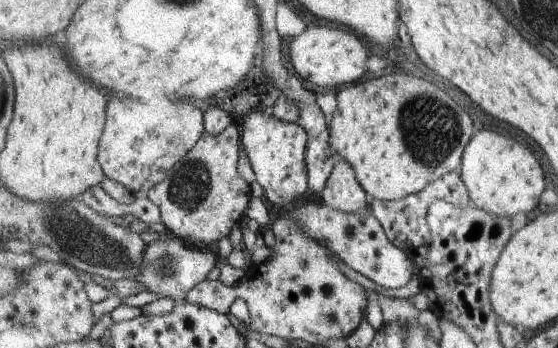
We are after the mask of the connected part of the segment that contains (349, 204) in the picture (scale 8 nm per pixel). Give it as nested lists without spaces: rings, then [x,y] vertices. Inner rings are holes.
[[[337,156],[330,179],[321,191],[321,201],[349,214],[368,213],[368,192],[348,160]]]

